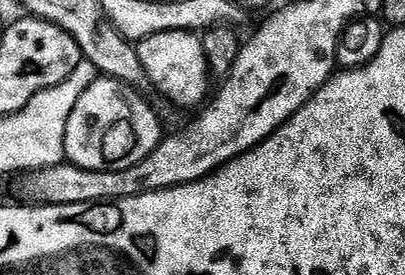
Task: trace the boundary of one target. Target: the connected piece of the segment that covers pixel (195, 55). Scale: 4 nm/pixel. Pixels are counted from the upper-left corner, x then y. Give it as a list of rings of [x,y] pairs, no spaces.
[[[163,31],[159,35],[143,39],[136,48],[148,77],[148,84],[152,88],[157,88],[167,100],[174,101],[177,105],[198,104],[197,106],[206,100],[210,92],[211,72],[206,61],[202,38],[196,32]]]

